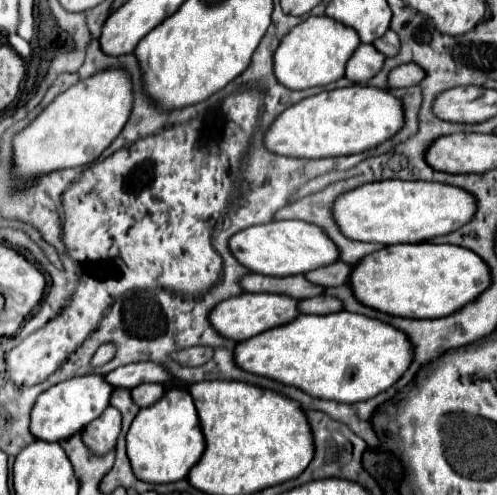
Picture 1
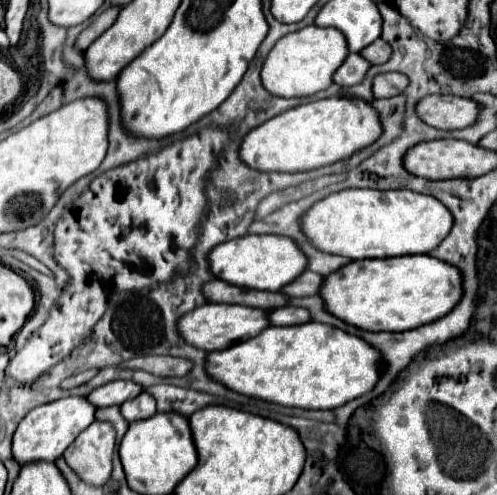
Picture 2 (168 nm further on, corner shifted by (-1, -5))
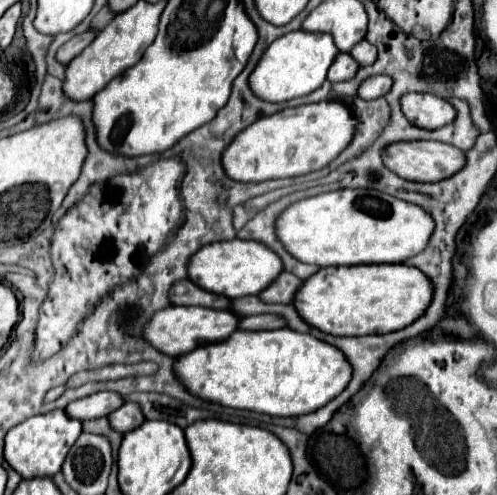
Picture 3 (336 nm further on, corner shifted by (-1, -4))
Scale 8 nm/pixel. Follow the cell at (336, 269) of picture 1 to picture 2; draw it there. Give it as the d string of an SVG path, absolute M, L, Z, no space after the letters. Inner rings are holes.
M310 270L302 272L294 282L286 284L282 288L282 294L290 294L290 298L296 298L296 296L312 296L312 294L318 294L320 286L322 286L322 276L318 274L312 274Z

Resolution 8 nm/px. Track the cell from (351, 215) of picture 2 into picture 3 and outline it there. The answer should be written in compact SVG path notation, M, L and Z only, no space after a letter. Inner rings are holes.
M338 189L292 203L276 221L284 247L300 261L330 265L404 263L422 253L434 233L434 217L420 205L374 189Z

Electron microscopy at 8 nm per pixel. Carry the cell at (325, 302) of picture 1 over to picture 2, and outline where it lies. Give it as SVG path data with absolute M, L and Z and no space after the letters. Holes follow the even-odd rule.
M282 306L272 312L268 312L268 322L272 326L286 326L286 324L304 324L308 322L308 310L294 308L294 306Z

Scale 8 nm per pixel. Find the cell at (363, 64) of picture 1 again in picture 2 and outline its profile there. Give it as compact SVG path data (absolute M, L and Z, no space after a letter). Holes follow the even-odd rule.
M348 54L344 64L334 72L332 80L342 88L354 86L354 84L360 84L364 80L368 68L370 68L370 62L366 58L362 58L360 54Z

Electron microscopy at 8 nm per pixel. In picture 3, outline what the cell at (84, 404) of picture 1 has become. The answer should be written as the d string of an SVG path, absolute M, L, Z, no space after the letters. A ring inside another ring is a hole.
M54 409L42 415L34 415L6 433L4 459L8 465L22 475L22 479L32 477L52 477L60 471L68 449L74 445L78 435L82 433L82 421L66 415L64 409Z

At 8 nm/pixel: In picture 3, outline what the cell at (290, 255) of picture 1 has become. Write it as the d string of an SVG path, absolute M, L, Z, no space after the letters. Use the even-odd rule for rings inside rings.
M232 239L204 245L198 253L194 253L190 259L190 281L202 289L210 289L212 293L238 299L246 295L260 295L282 273L282 269L282 259L264 243Z

